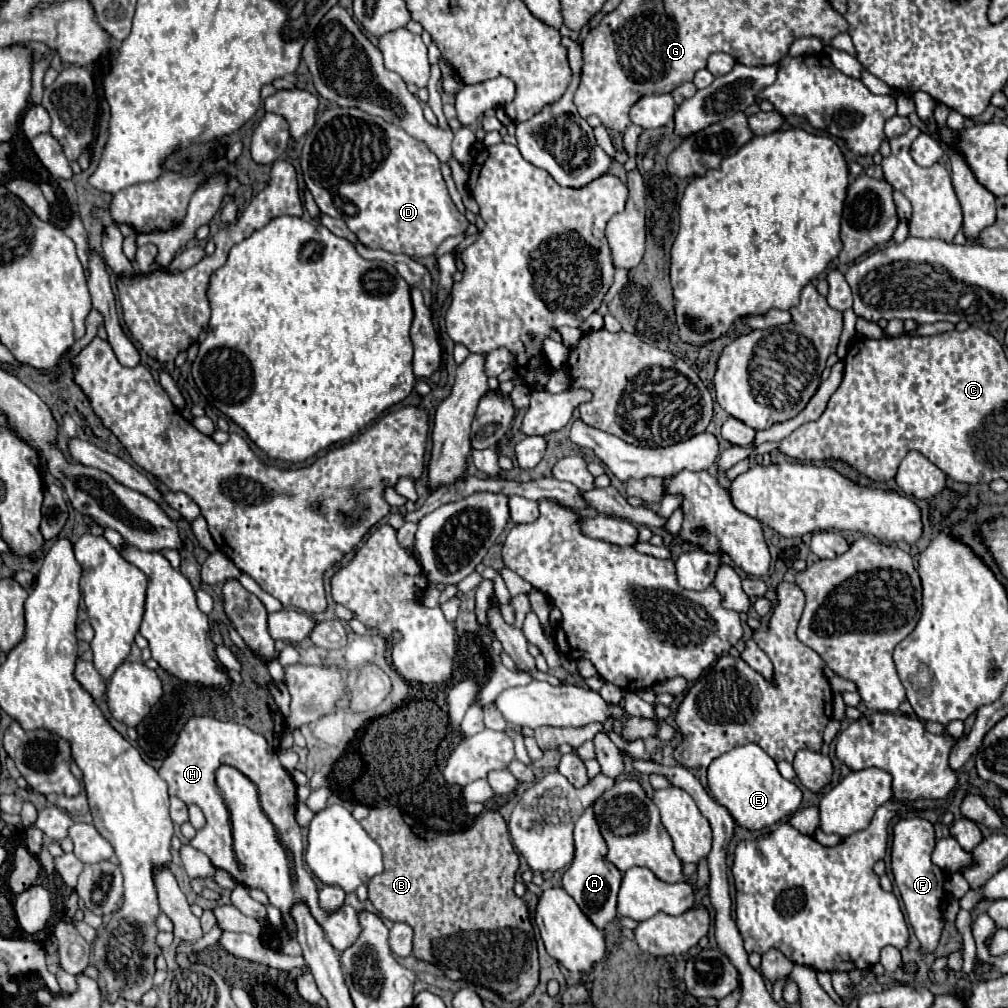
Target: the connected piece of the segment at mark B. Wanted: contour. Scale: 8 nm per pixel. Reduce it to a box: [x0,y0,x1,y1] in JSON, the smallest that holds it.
[361,806,539,1002]

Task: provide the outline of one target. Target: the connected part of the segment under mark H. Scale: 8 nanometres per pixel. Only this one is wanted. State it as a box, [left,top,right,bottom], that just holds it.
[159,718,361,954]

